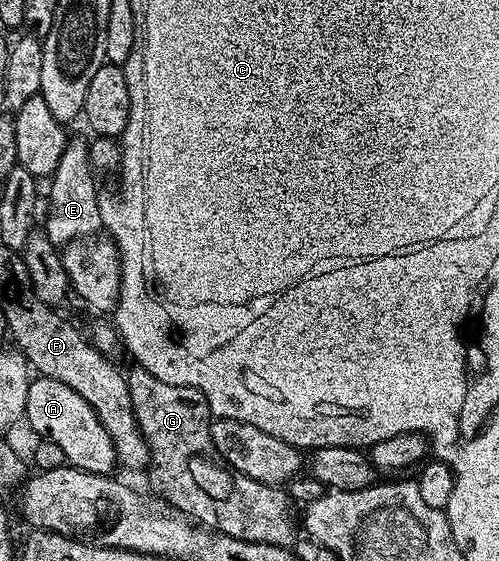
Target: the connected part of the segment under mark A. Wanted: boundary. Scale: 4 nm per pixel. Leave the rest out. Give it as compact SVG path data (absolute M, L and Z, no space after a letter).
M42 375L30 379L23 420L38 432L41 440L50 440L63 450L66 465L100 476L114 471L112 468L117 464L117 455L111 434L107 434L87 398L75 394L71 386L63 386L63 382L55 382L55 378Z

